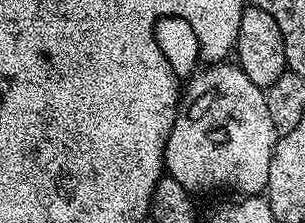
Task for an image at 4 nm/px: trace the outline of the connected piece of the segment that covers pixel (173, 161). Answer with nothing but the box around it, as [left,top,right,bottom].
[165,63,279,195]

